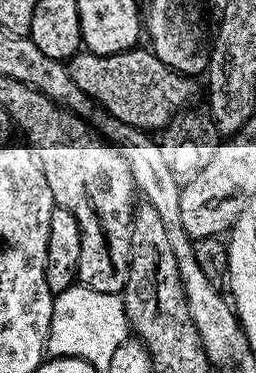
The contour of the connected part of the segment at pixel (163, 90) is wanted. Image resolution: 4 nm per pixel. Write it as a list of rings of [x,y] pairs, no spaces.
[[[149,48],[125,50],[119,54],[79,52],[69,59],[72,80],[91,100],[103,106],[105,113],[138,130],[161,132],[173,117],[191,105],[198,94],[193,77],[181,74],[164,64]]]

